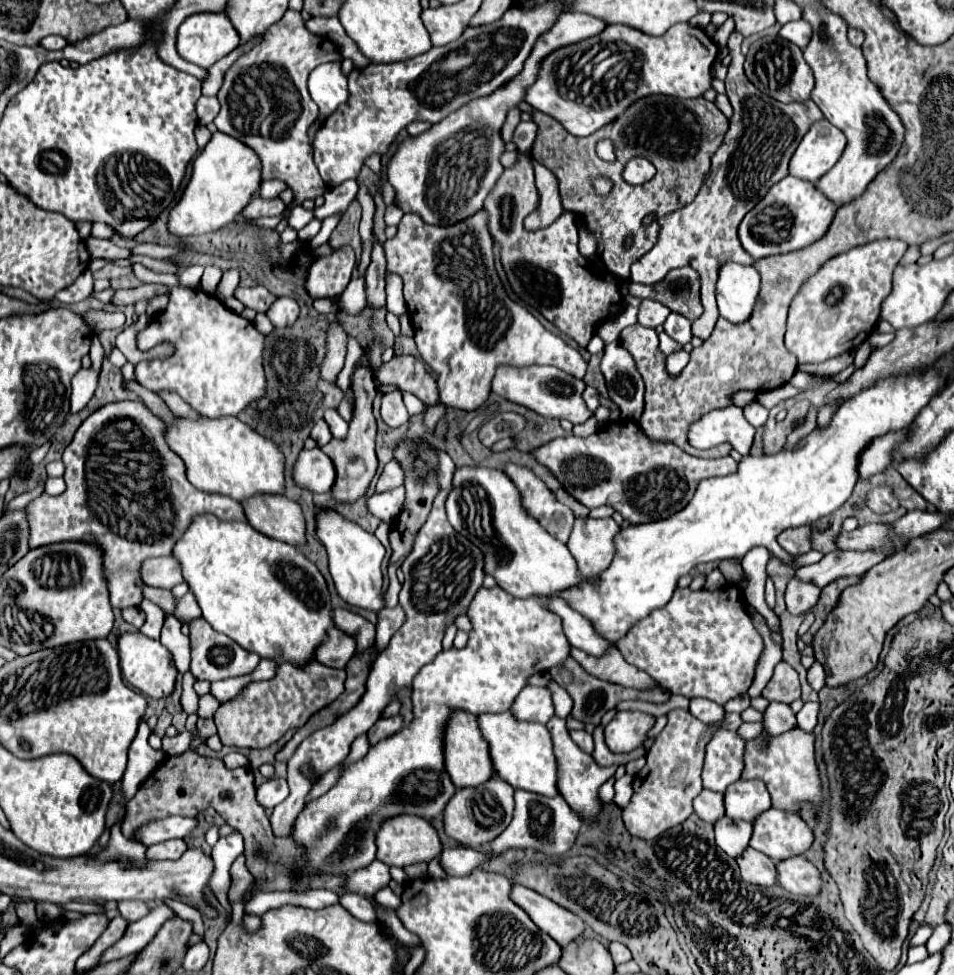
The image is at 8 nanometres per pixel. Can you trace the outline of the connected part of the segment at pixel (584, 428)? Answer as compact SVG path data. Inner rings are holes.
M593 415L585 423L574 425L572 431L577 437L588 437L589 435L592 435L598 431L598 421Z

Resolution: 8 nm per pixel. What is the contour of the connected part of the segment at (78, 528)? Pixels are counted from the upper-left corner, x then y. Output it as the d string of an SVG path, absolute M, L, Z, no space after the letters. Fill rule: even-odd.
M143 401L105 405L93 413L93 421L91 417L83 421L63 451L67 489L57 497L41 495L27 505L31 547L57 541L97 541L103 547L111 605L117 609L141 605L143 561L173 555L175 541L183 537L193 517L211 513L223 521L247 521L239 501L203 493L187 481L185 465L167 445L163 429L167 429L165 423ZM111 487L133 487L133 507L127 507Z

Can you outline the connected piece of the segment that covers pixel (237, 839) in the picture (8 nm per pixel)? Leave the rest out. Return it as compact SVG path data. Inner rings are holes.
M233 829L233 833L219 839L217 845L211 851L211 857L213 857L213 863L215 863L215 869L213 869L211 877L231 877L229 875L231 863L241 853L243 853L243 835Z

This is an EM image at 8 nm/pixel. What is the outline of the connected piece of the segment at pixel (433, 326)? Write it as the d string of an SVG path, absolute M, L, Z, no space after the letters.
M481 209L479 213L467 217L467 221L455 223L455 225L427 225L419 215L405 215L399 223L399 231L395 235L395 239L387 239L385 241L385 255L387 255L387 271L397 271L403 277L403 293L405 293L405 303L407 303L407 311L411 317L411 325L415 331L415 343L417 343L417 351L423 359L423 363L437 375L437 387L439 387L439 399L441 403L455 407L455 409L465 409L465 411L473 411L479 405L483 405L487 401L487 395L491 391L491 379L495 375L495 369L499 365L511 365L511 367L531 367L531 365L543 365L543 359L583 359L581 353L577 349L573 349L571 345L567 345L561 337L553 335L551 331L547 331L530 312L524 303L513 301L507 293L505 287L497 275L495 269L495 239L491 237L489 229L487 229L487 211Z

